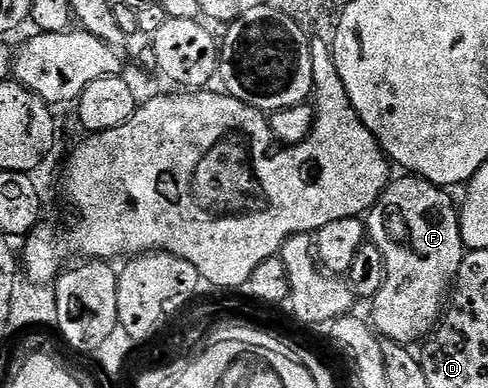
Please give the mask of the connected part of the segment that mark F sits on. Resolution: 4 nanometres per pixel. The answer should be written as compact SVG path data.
M401 174L401 177L390 179L389 184L385 188L385 193L378 198L376 206L370 208L367 213L367 236L371 243L377 247L383 254L385 259L385 281L379 290L379 294L374 296L371 301L373 307L373 316L371 315L371 324L374 329L384 339L394 340L406 346L413 346L416 340L424 341L436 329L442 315L443 309L447 304L447 297L450 295L451 289L454 287L457 275L459 274L459 266L463 263L467 255L467 249L463 242L463 234L460 233L460 215L458 205L453 205L453 200L448 191L440 188L438 184L427 182L422 176L414 176L412 174Z

